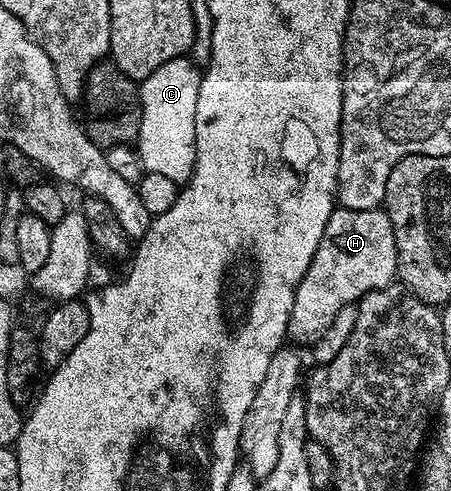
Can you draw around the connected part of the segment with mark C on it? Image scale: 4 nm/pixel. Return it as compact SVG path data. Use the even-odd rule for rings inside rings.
M181 58L158 66L154 74L138 84L142 122L134 147L144 163L145 172L162 174L162 178L170 178L178 186L187 184L194 170L194 114L198 106L201 75L201 69L191 59Z

